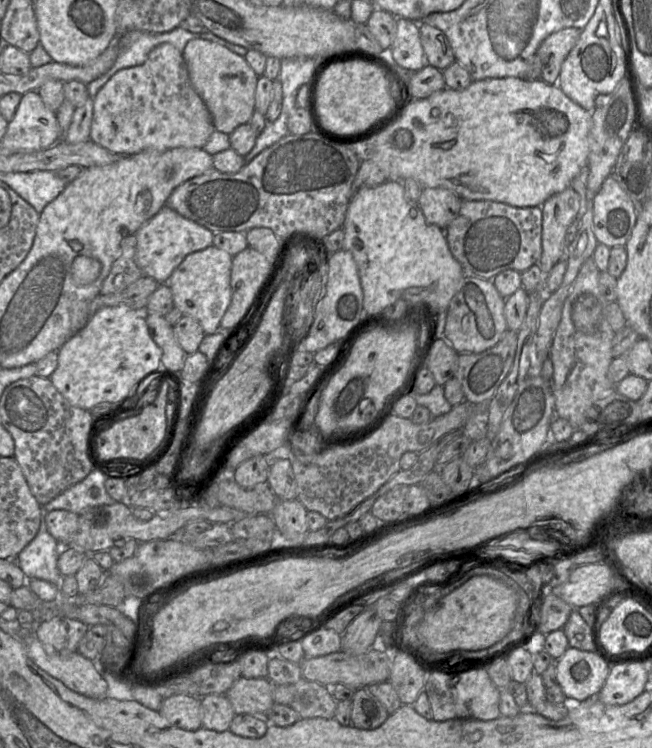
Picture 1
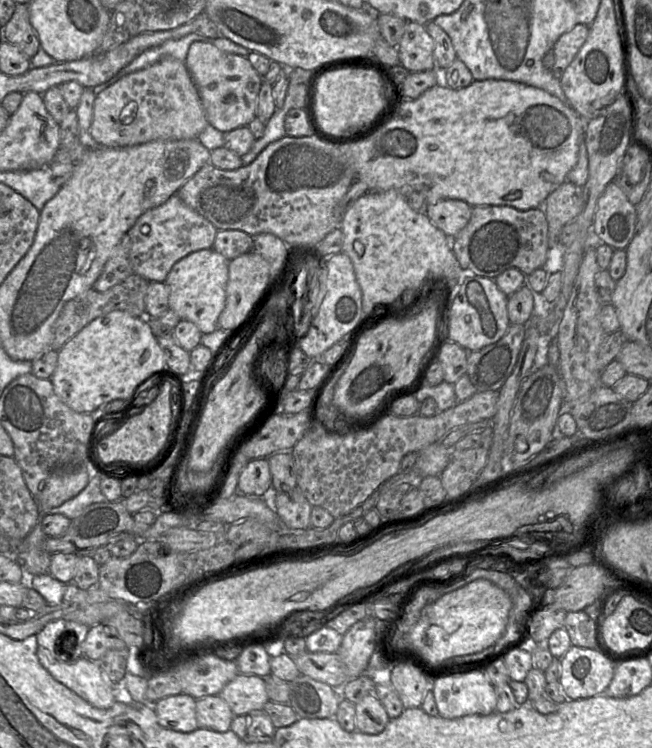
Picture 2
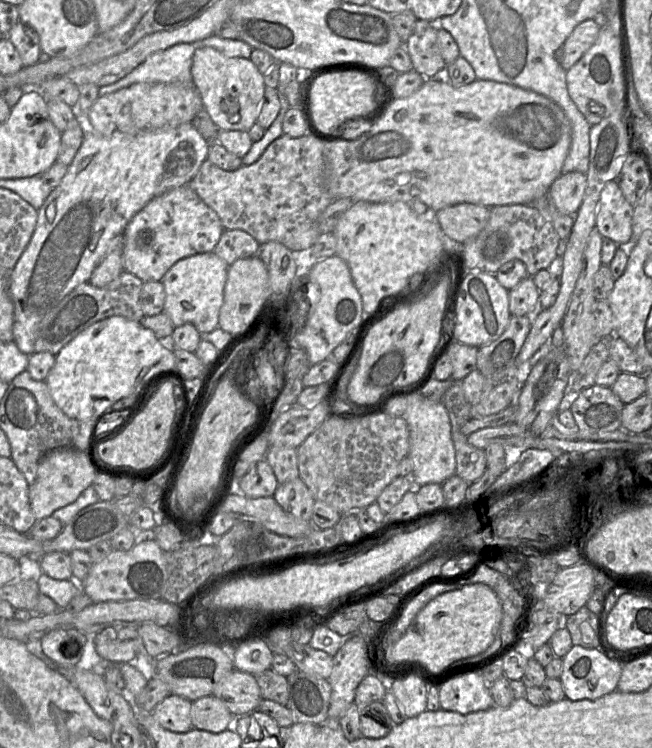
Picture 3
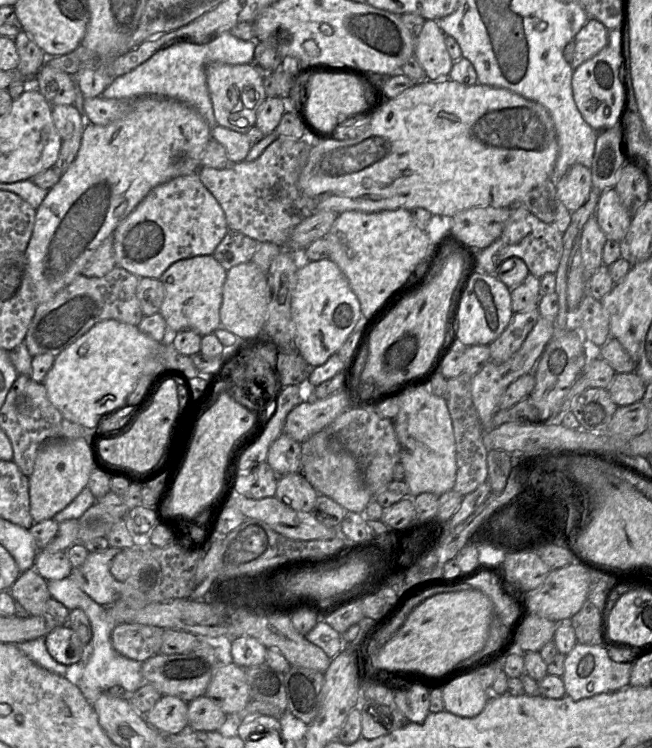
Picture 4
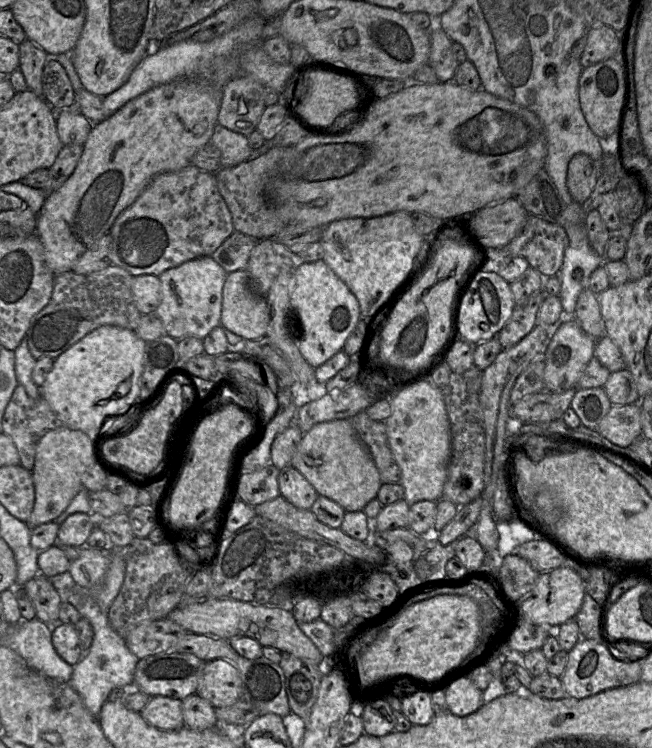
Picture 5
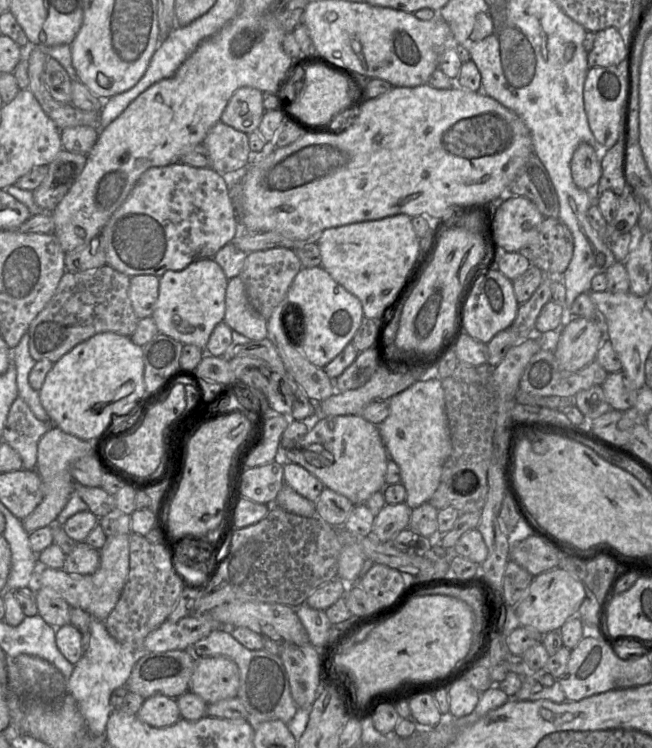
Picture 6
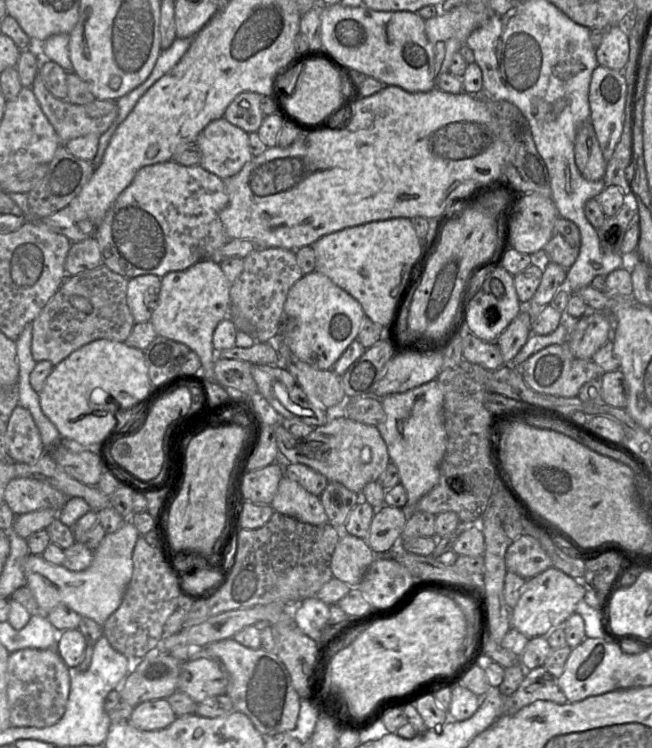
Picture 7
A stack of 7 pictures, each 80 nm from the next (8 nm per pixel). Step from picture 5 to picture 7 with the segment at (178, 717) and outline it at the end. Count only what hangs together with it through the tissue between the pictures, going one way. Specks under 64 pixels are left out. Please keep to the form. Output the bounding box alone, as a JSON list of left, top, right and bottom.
[128,699,176,731]

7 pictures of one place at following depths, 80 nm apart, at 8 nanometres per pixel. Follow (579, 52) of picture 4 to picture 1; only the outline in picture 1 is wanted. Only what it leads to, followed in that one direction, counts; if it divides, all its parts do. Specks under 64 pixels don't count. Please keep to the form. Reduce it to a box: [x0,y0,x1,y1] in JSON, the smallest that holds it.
[535,28,580,85]

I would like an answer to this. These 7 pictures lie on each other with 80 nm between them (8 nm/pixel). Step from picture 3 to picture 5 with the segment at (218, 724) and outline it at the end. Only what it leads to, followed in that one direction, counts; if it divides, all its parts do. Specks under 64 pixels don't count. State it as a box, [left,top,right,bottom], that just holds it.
[182,693,218,730]

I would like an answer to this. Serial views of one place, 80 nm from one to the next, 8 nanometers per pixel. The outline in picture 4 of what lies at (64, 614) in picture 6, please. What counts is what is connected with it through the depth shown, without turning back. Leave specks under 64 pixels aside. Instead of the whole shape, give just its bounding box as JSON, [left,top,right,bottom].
[8,569,51,616]

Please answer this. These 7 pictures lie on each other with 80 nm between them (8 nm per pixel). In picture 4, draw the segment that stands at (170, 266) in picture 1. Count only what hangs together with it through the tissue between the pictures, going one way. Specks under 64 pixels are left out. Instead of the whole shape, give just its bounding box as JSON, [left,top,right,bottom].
[113,172,229,279]

